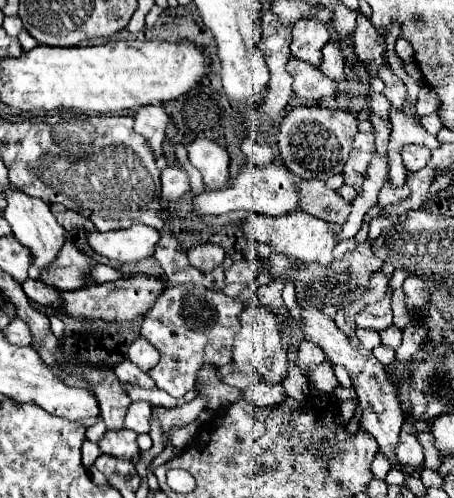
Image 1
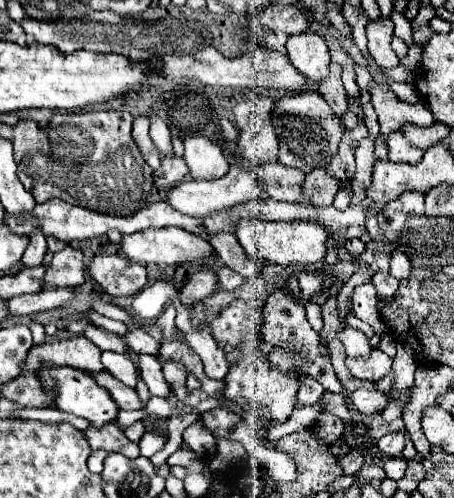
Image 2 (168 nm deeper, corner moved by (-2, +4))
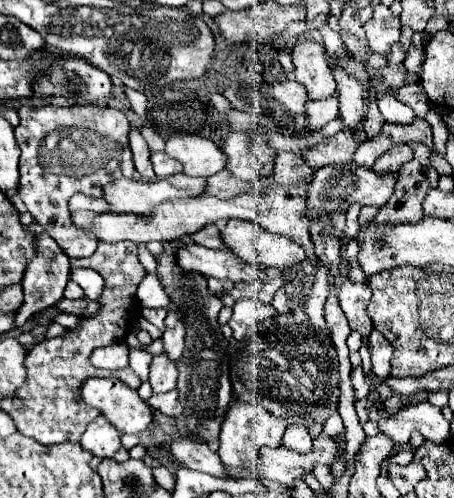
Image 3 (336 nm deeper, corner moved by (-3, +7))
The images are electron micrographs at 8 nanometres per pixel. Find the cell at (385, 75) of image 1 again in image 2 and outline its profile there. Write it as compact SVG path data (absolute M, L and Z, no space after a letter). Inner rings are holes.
M378 17L376 21L370 21L366 27L366 37L368 37L368 51L378 67L392 69L398 65L398 57L390 47L390 41L394 37L392 19Z

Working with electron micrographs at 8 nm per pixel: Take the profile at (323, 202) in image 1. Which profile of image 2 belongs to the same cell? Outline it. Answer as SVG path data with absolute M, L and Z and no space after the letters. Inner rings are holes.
M266 163L266 165L254 165L252 171L264 183L264 191L274 201L290 201L300 203L306 197L302 195L302 181L304 173L298 169L288 169L280 163Z

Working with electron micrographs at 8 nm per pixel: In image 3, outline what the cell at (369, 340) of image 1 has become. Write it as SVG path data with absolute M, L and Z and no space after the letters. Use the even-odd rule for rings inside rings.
M345 280L339 292L339 304L347 316L351 330L361 332L363 342L367 342L369 332L373 330L373 322L367 316L367 302L371 298L371 288L367 284L355 284Z

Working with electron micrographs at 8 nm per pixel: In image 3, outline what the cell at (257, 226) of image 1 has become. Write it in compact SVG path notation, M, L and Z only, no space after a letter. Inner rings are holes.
M237 218L229 220L225 224L225 228L221 226L221 238L235 256L239 256L243 262L253 264L253 266L263 266L263 268L271 266L271 268L285 270L285 268L289 268L293 264L299 264L299 262L307 260L307 254L305 254L303 246L297 244L293 238L283 236L283 234L267 232L257 222L251 222L251 220L237 220Z

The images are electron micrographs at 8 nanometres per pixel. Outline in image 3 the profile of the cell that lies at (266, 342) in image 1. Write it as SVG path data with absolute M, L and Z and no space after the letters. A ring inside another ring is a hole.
M233 396L229 402L225 420L221 424L221 434L219 434L219 450L217 452L221 456L221 462L225 466L243 468L247 474L257 476L257 472L253 472L253 460L257 460L257 452L263 446L269 446L269 448L281 446L281 438L283 438L285 428L287 428L285 418L273 416L261 404L241 402L237 396Z

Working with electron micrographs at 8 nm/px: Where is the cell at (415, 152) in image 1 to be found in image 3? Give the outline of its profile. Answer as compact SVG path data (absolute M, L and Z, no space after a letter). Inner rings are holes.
M401 144L391 148L387 154L383 154L373 168L377 168L377 172L389 172L389 168L399 168L401 164L409 162L413 158L413 148L409 144Z

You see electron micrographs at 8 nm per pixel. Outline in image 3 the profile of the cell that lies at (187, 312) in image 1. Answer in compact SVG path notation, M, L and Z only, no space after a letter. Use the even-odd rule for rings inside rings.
M237 300L233 304L233 316L229 320L229 326L233 330L233 338L235 340L243 340L249 332L251 326L255 324L261 324L263 320L269 320L267 318L275 318L279 316L276 309L271 304L263 304L261 300Z

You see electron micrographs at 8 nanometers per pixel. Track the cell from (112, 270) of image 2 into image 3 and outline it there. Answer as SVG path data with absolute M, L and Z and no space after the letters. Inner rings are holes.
M99 242L93 256L71 260L71 266L91 268L103 276L105 290L99 296L99 302L103 304L101 312L95 318L85 318L77 328L67 330L61 338L37 342L29 350L29 356L25 360L25 366L27 366L25 384L15 392L15 396L9 396L1 402L1 410L5 410L13 418L17 432L21 432L23 436L35 438L41 444L59 444L59 442L67 442L67 440L79 442L79 438L87 430L87 426L99 416L97 408L89 408L89 406L81 404L81 400L77 396L77 388L81 386L81 380L91 378L91 376L117 378L123 384L129 384L129 388L133 388L133 390L137 390L141 384L141 380L135 374L119 374L113 370L101 370L101 368L95 368L89 360L89 356L95 348L123 338L129 330L129 324L137 318L139 304L135 298L135 290L145 276L145 268L137 258L137 244L133 244L133 242L117 242L117 244ZM15 398L23 400L25 406L21 410L17 410L13 406Z

